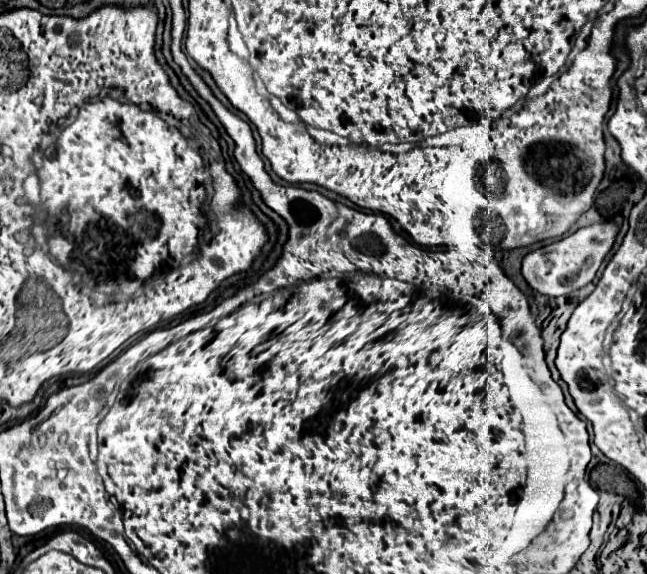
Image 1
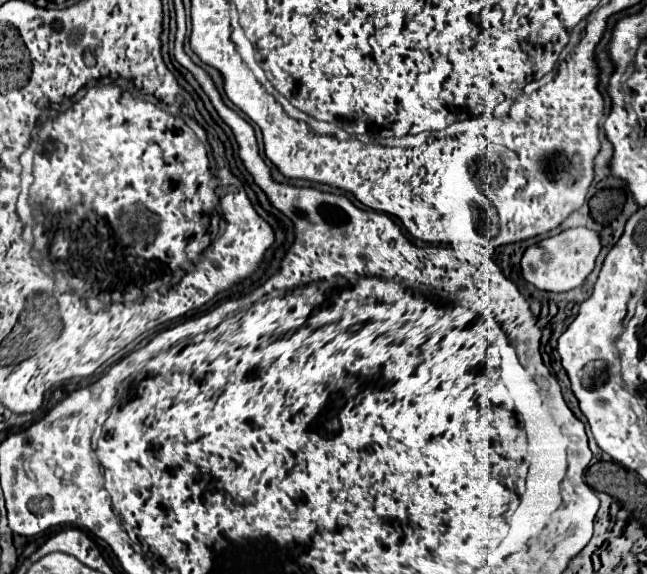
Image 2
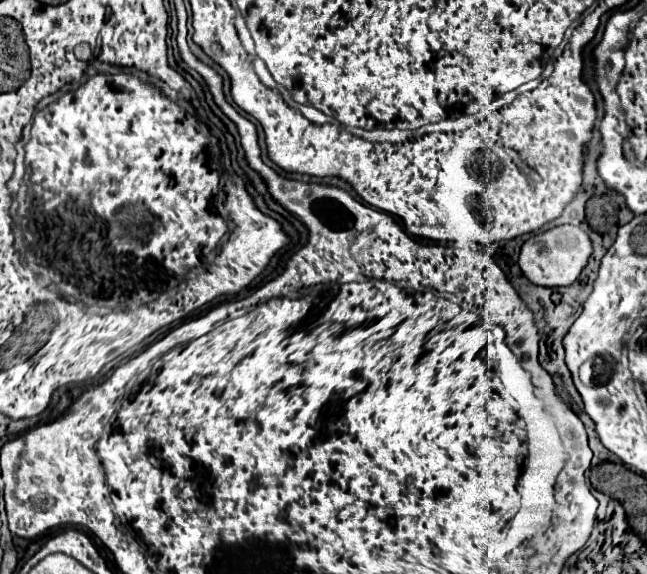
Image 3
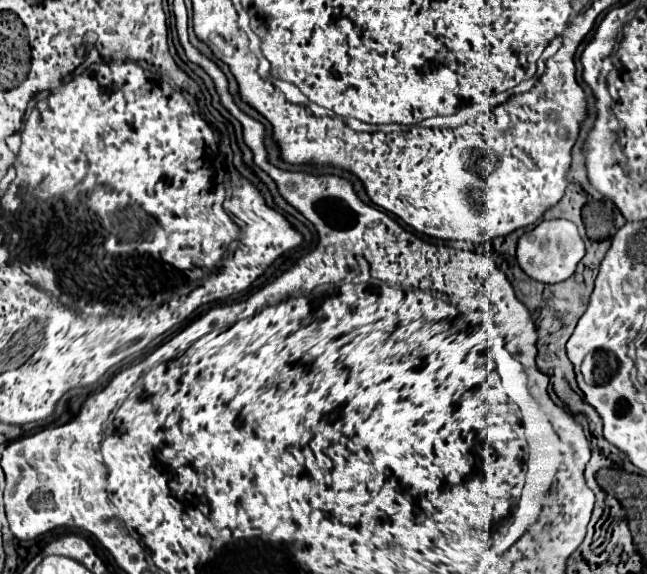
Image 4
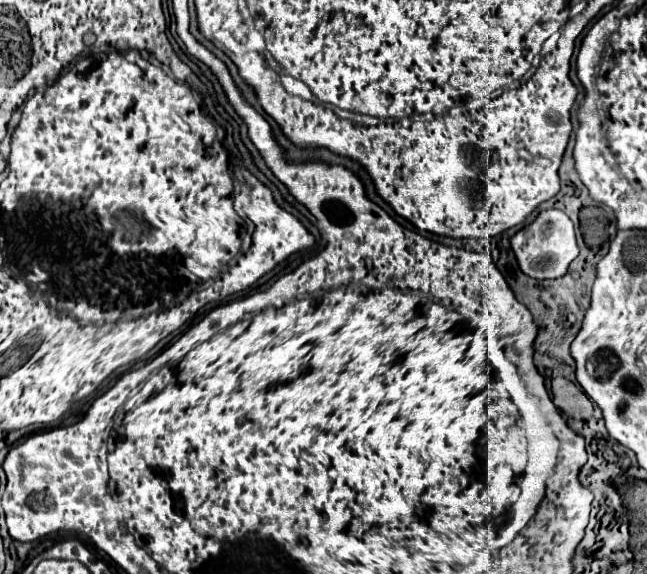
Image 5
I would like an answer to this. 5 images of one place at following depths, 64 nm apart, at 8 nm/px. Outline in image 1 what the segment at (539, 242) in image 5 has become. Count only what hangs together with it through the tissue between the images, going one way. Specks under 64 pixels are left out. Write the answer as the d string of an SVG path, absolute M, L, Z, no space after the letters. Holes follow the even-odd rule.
M602 220L586 228L580 228L574 234L562 238L560 242L554 242L542 250L530 252L522 260L522 276L532 290L544 296L564 296L574 290L580 290L586 284L590 284L592 278L596 276L602 260L612 250L618 232L620 228L612 220Z

